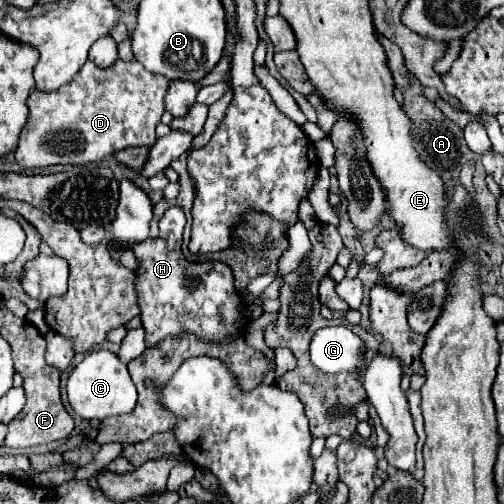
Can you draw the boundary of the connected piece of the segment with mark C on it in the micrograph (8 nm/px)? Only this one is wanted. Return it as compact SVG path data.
M93 351L89 353L69 375L67 397L71 409L83 419L105 419L109 415L131 413L137 403L137 389L131 381L127 365L117 359L111 351Z

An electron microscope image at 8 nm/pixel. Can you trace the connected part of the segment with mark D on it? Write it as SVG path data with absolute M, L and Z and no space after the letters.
M117 59L107 69L87 61L73 81L61 89L53 93L31 91L27 99L29 119L23 127L15 159L23 169L87 165L125 147L151 147L157 139L155 127L165 111L163 97L167 87L167 77L147 71L135 59Z

